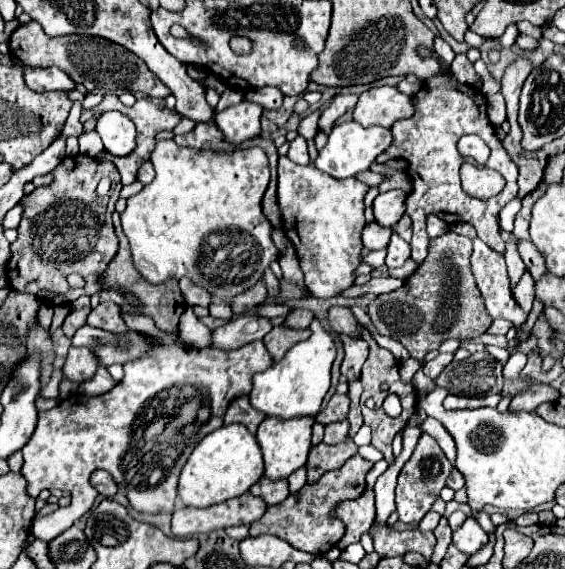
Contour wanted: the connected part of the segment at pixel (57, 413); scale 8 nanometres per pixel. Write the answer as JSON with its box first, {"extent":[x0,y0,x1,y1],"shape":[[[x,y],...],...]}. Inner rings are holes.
{"extent":[21,341,273,541],"shape":[[[253,341],[235,351],[197,351],[173,345],[157,345],[149,351],[149,357],[123,365],[125,377],[113,387],[113,391],[107,391],[99,397],[73,393],[57,407],[41,411],[37,429],[29,445],[25,445],[23,449],[25,463],[21,475],[29,483],[27,491],[31,497],[37,497],[43,489],[61,489],[69,491],[71,505],[59,507],[55,513],[37,517],[33,521],[31,533],[41,541],[51,541],[65,529],[69,529],[69,523],[75,523],[89,512],[96,499],[96,490],[89,480],[91,471],[95,469],[105,469],[113,475],[117,487],[125,493],[135,511],[151,515],[173,513],[177,479],[191,451],[207,433],[223,425],[223,415],[233,399],[251,393],[251,377],[257,371],[269,369],[271,365],[273,359],[263,341]],[[171,387],[185,389],[185,403],[181,405],[181,413],[185,411],[191,431],[179,431],[181,439],[171,439],[167,441],[169,445],[159,441],[159,437],[149,441],[145,437],[145,431],[149,427],[149,421],[157,419],[149,415],[155,409],[155,403],[159,403],[159,393]]]}

